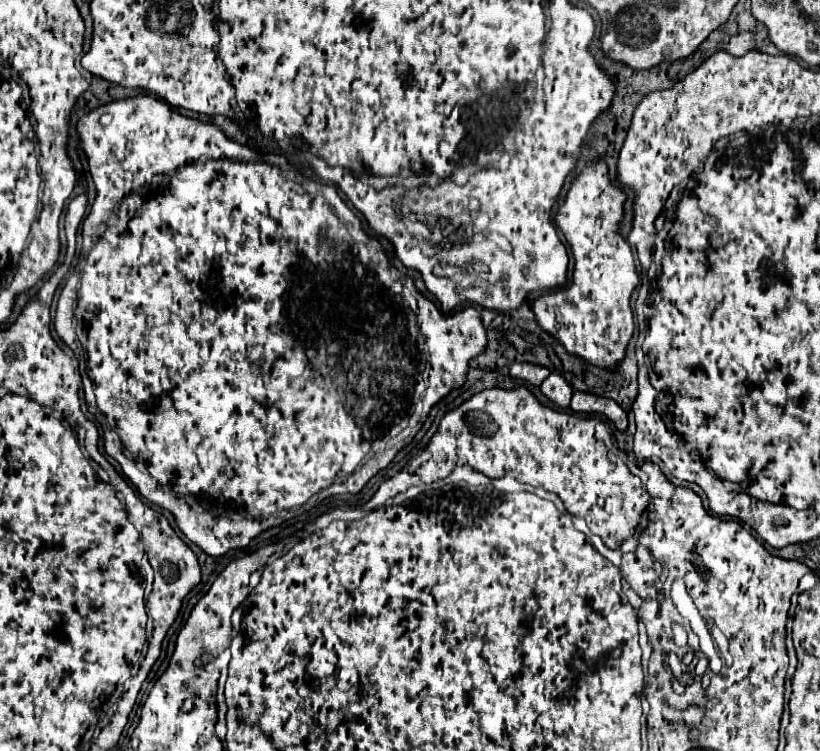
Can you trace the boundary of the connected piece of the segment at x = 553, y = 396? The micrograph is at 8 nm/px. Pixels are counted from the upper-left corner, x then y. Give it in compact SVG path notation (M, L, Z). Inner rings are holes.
M550 373L548 379L540 385L540 389L558 407L568 407L570 399L572 399L572 393L574 393L572 385L566 379L562 379L560 373Z

